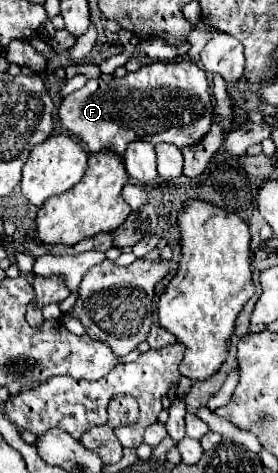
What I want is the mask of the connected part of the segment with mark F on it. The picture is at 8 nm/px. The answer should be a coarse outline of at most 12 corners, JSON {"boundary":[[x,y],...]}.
{"boundary":[[195,62],[87,80],[57,120],[89,152],[197,144],[211,128]]}

